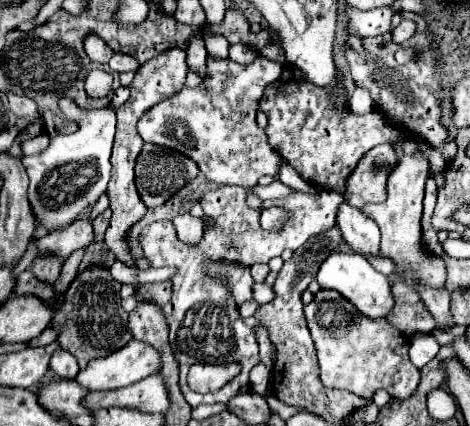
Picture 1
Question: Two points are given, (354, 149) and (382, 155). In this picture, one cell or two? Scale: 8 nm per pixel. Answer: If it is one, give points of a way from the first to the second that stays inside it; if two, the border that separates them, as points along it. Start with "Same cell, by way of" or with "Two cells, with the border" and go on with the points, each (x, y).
Two cells, with the border (343, 194), (347, 176), (351, 175), (355, 166), (357, 166), (357, 162), (371, 148), (386, 143), (393, 145)

